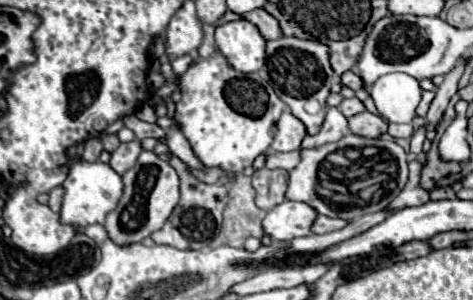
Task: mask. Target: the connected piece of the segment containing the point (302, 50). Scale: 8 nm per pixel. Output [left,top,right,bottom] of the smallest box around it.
[261,36,333,136]

